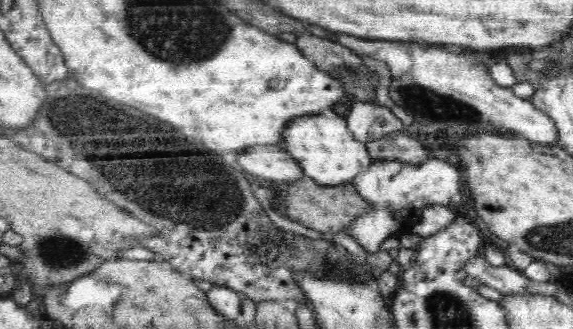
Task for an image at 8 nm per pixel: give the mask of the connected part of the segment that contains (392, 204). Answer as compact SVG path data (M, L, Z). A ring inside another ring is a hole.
M428 159L427 163L418 166L397 160L373 161L369 169L359 174L353 184L363 198L375 203L373 211L355 219L355 223L349 227L349 234L370 255L377 253L381 243L385 243L389 237L399 238L400 235L409 234L420 222L421 207L438 203L453 208L451 203L458 199L457 193L461 189L459 169L439 159Z

